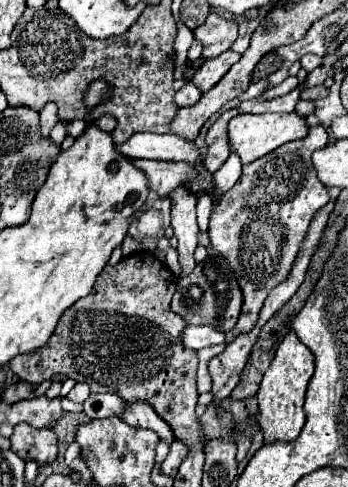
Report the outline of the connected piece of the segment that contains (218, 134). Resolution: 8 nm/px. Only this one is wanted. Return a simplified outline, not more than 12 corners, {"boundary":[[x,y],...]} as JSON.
{"boundary":[[233,107],[207,133],[205,167],[219,171],[229,157],[227,123],[239,115]]}

